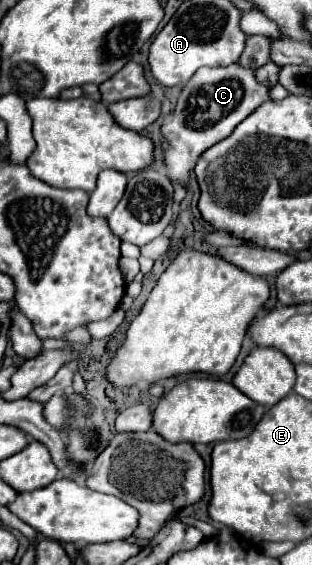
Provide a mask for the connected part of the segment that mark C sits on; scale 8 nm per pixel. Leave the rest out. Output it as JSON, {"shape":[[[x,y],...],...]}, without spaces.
{"shape":[[[232,63],[226,67],[198,69],[196,75],[184,85],[172,119],[162,127],[162,133],[170,141],[170,149],[166,153],[168,177],[180,185],[188,185],[188,173],[192,171],[196,159],[208,147],[226,139],[238,123],[242,123],[266,101],[270,101],[270,91],[266,85],[256,81],[254,69],[250,67]]]}

